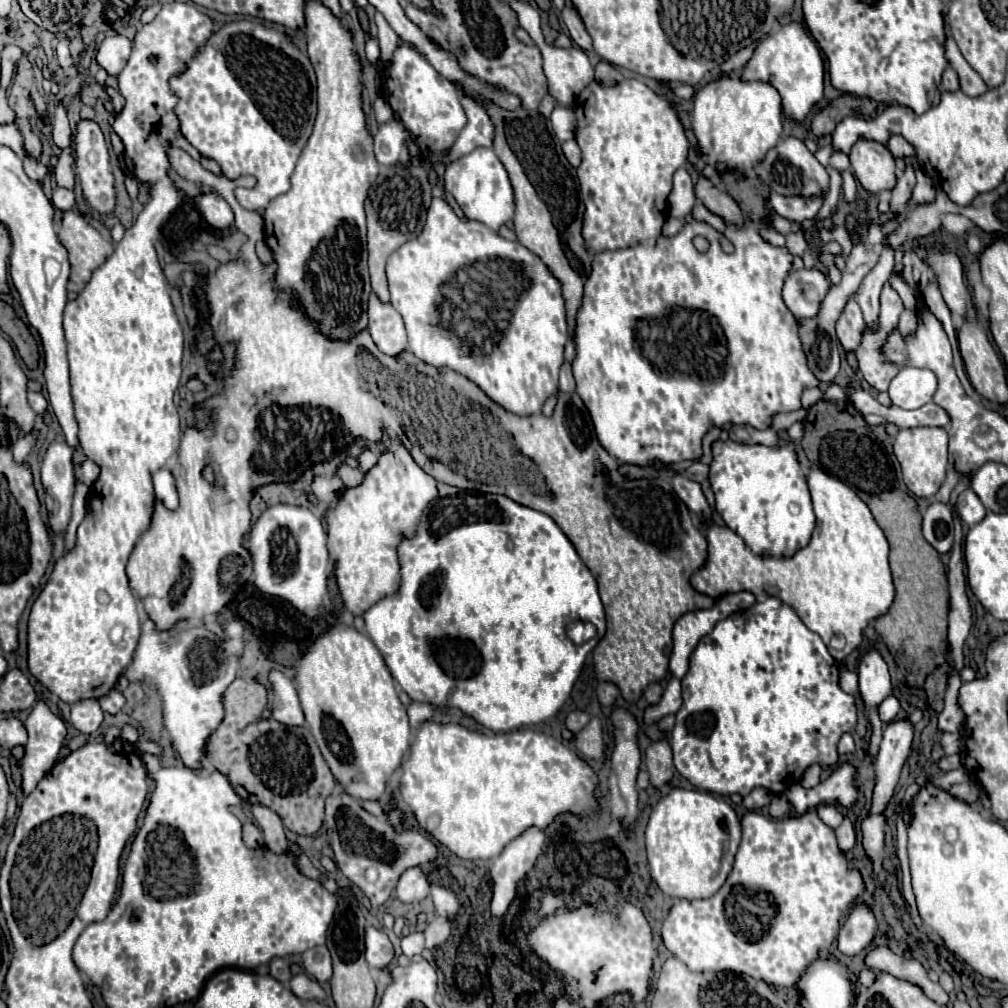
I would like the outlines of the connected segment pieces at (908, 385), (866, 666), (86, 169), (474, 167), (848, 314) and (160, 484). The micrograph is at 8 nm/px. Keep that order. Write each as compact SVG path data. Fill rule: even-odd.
M905 366L891 380L889 396L895 406L915 410L931 402L935 390L937 390L937 376L931 370Z
M869 650L859 664L859 694L867 708L879 706L891 694L891 674L877 650Z
M83 118L77 122L77 130L73 136L73 146L75 146L75 174L81 184L81 194L85 204L99 212L99 214L111 214L117 204L117 190L115 190L115 178L111 172L111 162L109 162L109 152L107 152L107 142L103 138L103 132L95 120Z
M477 148L461 156L457 162L451 162L445 170L445 190L451 192L451 196L461 206L469 220L477 220L489 226L491 230L499 230L509 220L513 220L515 214L513 186L509 182L505 166L491 148Z
M849 300L841 318L837 320L837 338L845 352L857 350L857 346L861 344L863 330L865 330L865 322L861 316L861 308L857 306L857 302Z
M161 468L153 474L153 488L157 498L167 506L167 508L177 508L177 492L175 492L175 482L173 476L167 468Z

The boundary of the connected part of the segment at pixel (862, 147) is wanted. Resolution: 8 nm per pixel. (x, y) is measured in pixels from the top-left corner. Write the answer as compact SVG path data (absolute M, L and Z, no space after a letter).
M861 138L861 142L853 144L849 160L857 180L871 194L895 186L895 160L885 144Z

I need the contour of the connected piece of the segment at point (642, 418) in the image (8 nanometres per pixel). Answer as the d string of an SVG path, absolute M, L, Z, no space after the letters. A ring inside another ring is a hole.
M693 220L691 224L685 224L681 232L675 236L659 236L655 246L629 246L625 250L605 250L595 254L593 258L593 270L585 284L585 296L583 306L577 314L577 332L575 332L575 344L577 344L577 356L573 362L573 376L577 384L577 394L589 408L591 404L591 420L597 432L599 442L605 446L609 454L619 458L621 462L649 468L655 464L669 464L669 462L681 462L681 460L699 460L703 456L703 436L713 426L725 426L725 424L749 424L757 430L765 430L771 426L771 418L779 412L795 412L801 408L801 394L805 388L817 388L821 380L809 370L809 364L805 362L805 352L801 350L799 340L799 328L795 324L795 318L791 310L785 306L781 298L781 286L785 278L791 274L793 266L793 254L787 248L777 248L769 242L765 242L755 228L749 226L727 226L725 236L733 242L735 252L723 254L719 246L719 232L709 226L707 222ZM695 236L705 236L709 240L709 250L705 254L699 254L693 246Z

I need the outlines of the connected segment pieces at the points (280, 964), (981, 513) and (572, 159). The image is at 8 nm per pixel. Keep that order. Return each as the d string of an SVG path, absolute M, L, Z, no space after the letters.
M273 958L273 960L269 962L269 974L271 974L273 978L277 978L279 982L283 982L283 984L287 984L287 982L293 978L289 962L285 962L283 958Z
M967 488L967 490L963 490L959 494L955 506L957 506L957 512L959 512L961 520L967 522L969 526L981 522L981 518L985 518L985 514L987 514L987 510L983 508L981 500L977 498L977 494L973 494L971 488Z
M569 140L569 142L563 144L563 154L573 168L577 168L581 164L581 148L577 146L575 140Z

